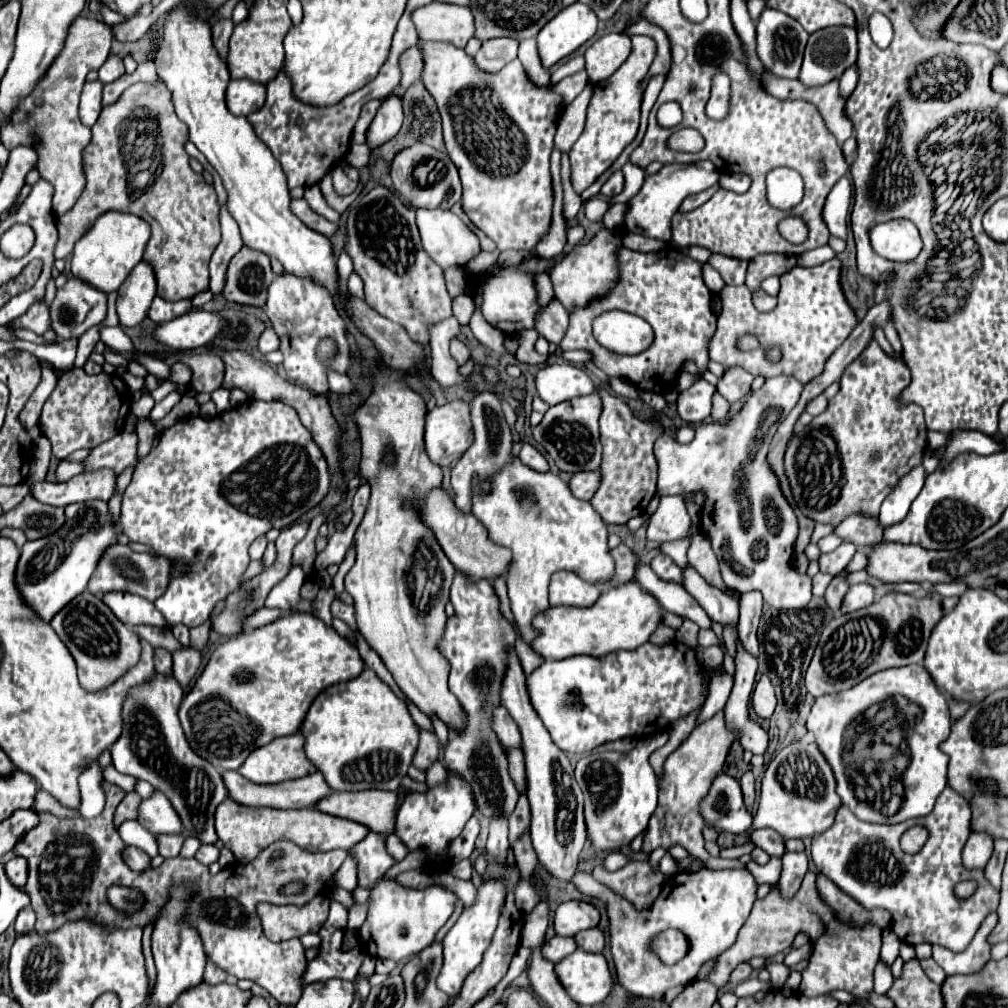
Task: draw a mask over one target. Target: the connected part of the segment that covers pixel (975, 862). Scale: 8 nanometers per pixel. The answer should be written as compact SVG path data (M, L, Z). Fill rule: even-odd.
M975 832L969 836L963 848L963 862L967 868L985 868L993 854L993 838L987 832Z

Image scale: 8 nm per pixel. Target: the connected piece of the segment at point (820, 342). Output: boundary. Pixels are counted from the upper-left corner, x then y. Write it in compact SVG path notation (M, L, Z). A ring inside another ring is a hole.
M836 257L814 268L796 266L791 272L785 272L780 277L777 306L771 312L755 310L747 286L725 286L721 290L723 314L709 346L709 358L723 366L743 366L753 376L771 378L779 374L795 376L803 385L811 382L819 372L823 372L827 356L843 344L845 336L849 336L855 326L855 314L841 290L840 272L841 261ZM747 334L759 340L759 350L741 352L737 348L737 342ZM769 346L781 348L783 360L779 364L765 360L763 350Z

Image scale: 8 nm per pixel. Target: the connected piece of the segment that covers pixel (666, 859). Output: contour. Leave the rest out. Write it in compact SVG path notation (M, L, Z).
M667 852L659 863L660 871L668 876L679 873L676 860Z

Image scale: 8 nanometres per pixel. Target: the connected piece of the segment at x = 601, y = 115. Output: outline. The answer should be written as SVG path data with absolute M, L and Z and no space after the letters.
M633 36L633 52L627 58L627 62L607 80L595 84L587 108L585 130L569 152L573 168L573 188L577 194L581 194L587 186L591 186L617 160L623 148L635 138L639 128L639 108L643 98L641 82L647 76L653 58L655 58L655 42L647 36Z

